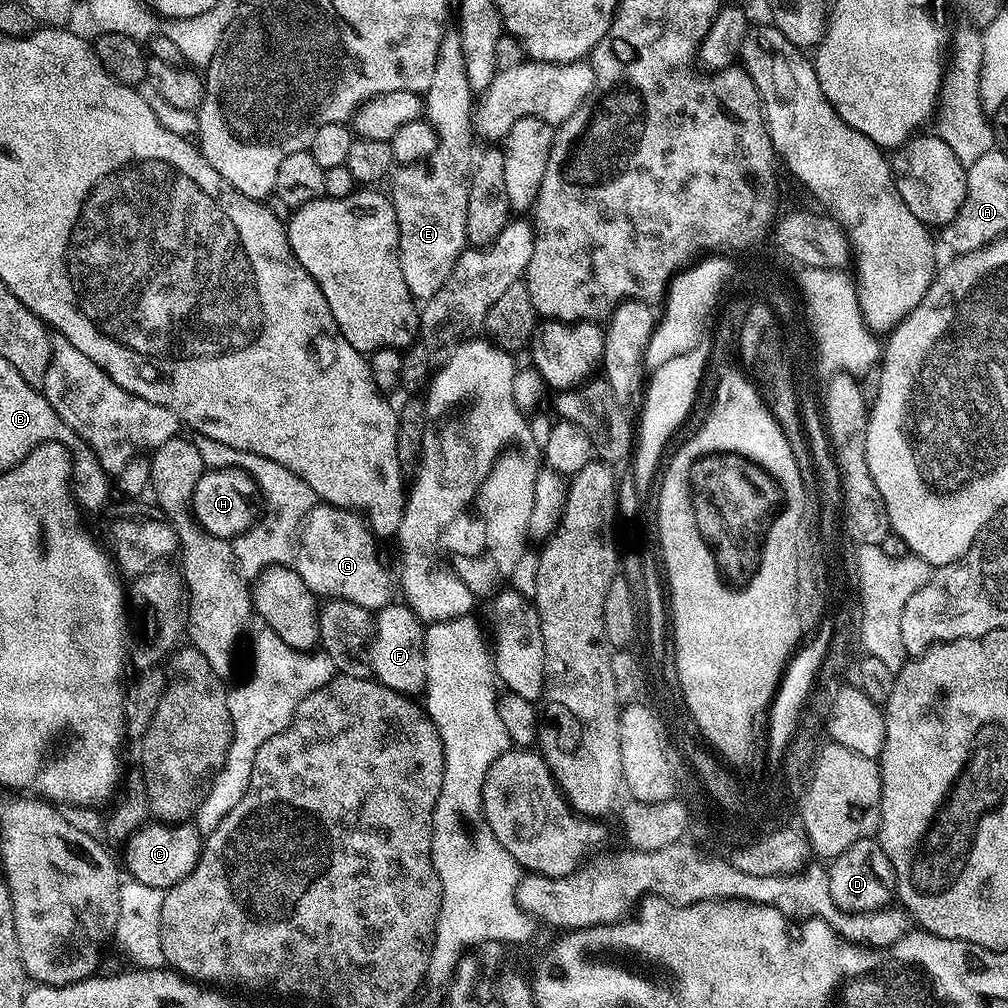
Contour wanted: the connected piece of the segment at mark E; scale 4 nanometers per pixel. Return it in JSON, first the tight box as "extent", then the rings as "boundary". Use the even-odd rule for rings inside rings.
{"extent":[390,26,474,302],"boundary":[[[452,26],[445,31],[438,46],[438,62],[434,62],[434,79],[423,98],[424,116],[434,126],[440,144],[425,163],[405,164],[397,167],[390,176],[390,199],[400,231],[402,278],[406,278],[406,286],[417,302],[434,298],[434,294],[442,290],[468,244],[466,202],[468,178],[474,163],[474,89],[466,78],[466,58],[462,54],[459,27]]]}

